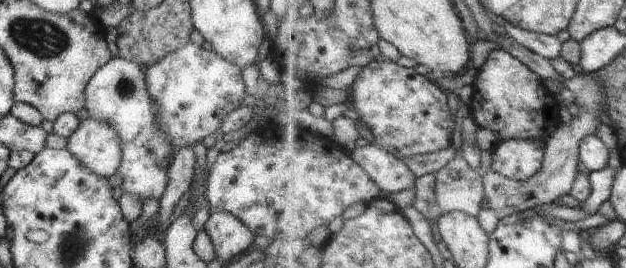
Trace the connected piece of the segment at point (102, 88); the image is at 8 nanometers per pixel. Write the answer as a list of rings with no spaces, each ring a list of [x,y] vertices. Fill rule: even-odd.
[[[116,56],[98,67],[84,86],[83,107],[88,111],[88,117],[107,122],[117,132],[120,139],[122,158],[116,173],[121,176],[122,182],[117,190],[121,193],[131,193],[139,200],[142,197],[159,199],[167,183],[166,169],[173,156],[170,155],[166,135],[160,130],[156,120],[153,102],[146,90],[145,74],[135,62]]]

